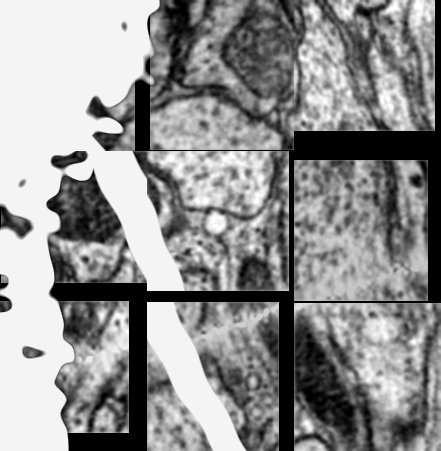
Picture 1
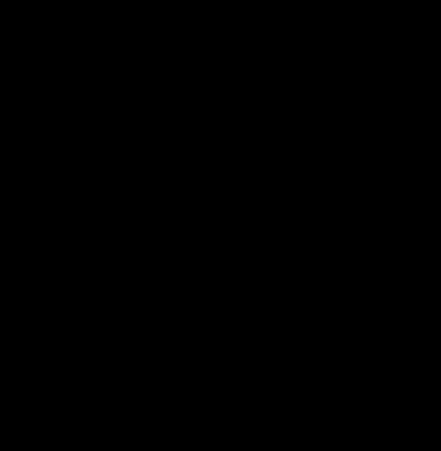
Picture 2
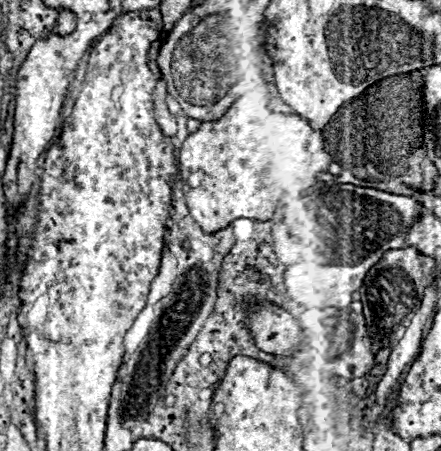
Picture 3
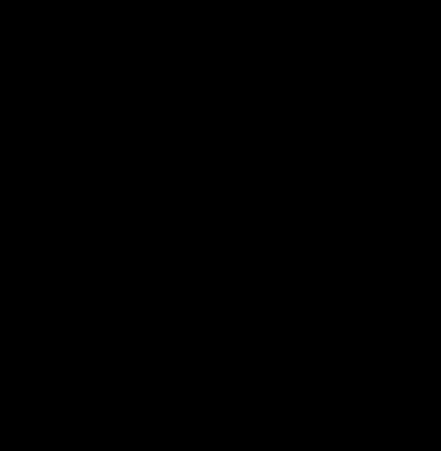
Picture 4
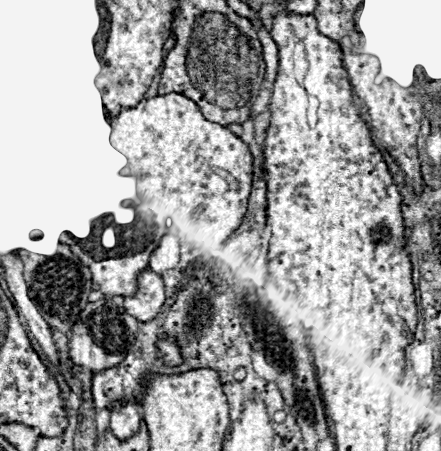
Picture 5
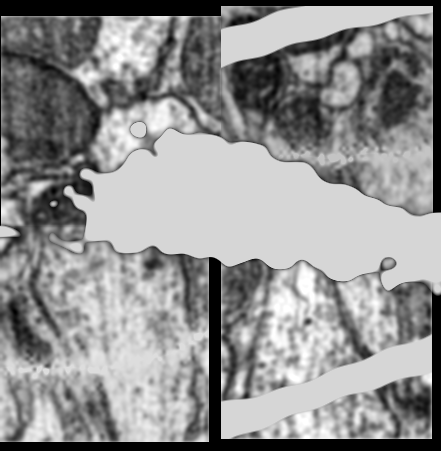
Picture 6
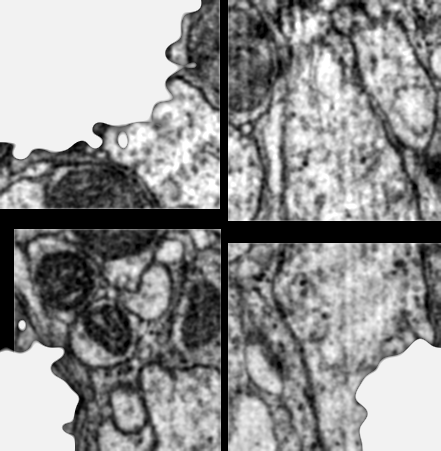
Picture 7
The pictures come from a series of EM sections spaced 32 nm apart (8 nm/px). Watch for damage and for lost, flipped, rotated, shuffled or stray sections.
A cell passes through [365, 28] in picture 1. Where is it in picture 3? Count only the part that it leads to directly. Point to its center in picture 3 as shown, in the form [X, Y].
[65, 25]

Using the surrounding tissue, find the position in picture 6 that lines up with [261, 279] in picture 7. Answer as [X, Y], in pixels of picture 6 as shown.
[18, 279]

